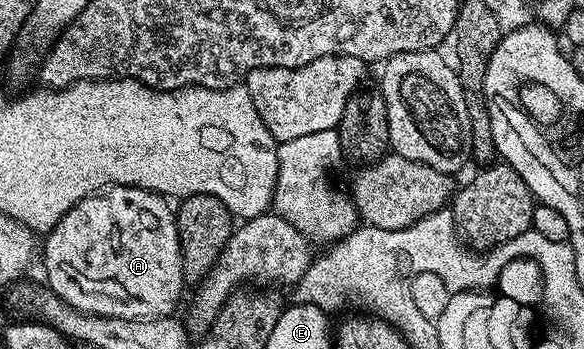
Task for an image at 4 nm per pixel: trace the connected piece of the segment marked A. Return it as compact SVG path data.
M113 185L92 197L81 199L46 234L41 245L43 269L47 272L45 284L65 303L82 313L95 313L98 317L121 319L147 319L174 314L175 304L183 293L185 278L179 246L179 232L175 226L175 213L158 193L139 189L135 185Z

